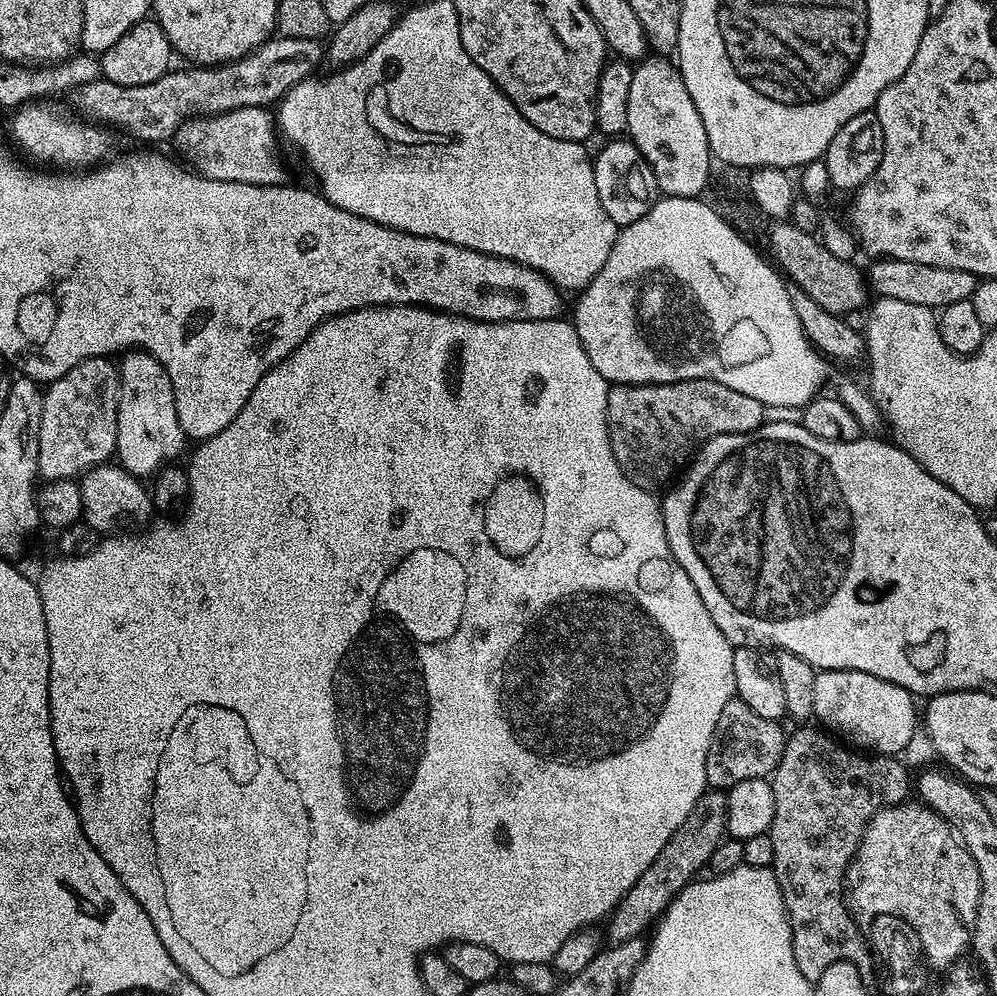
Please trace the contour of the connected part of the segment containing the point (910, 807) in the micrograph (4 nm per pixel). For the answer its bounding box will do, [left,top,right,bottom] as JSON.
[844,803,980,970]

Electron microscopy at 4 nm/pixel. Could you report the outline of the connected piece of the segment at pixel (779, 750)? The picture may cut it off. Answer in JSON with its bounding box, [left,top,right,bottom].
[706,698,785,790]

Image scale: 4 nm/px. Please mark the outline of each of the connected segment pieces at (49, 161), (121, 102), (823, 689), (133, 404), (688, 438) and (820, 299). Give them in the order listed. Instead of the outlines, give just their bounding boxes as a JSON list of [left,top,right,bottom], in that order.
[[11,103,112,170],[78,35,326,140],[814,670,918,756],[115,350,186,478],[608,380,765,490],[768,222,870,317]]

